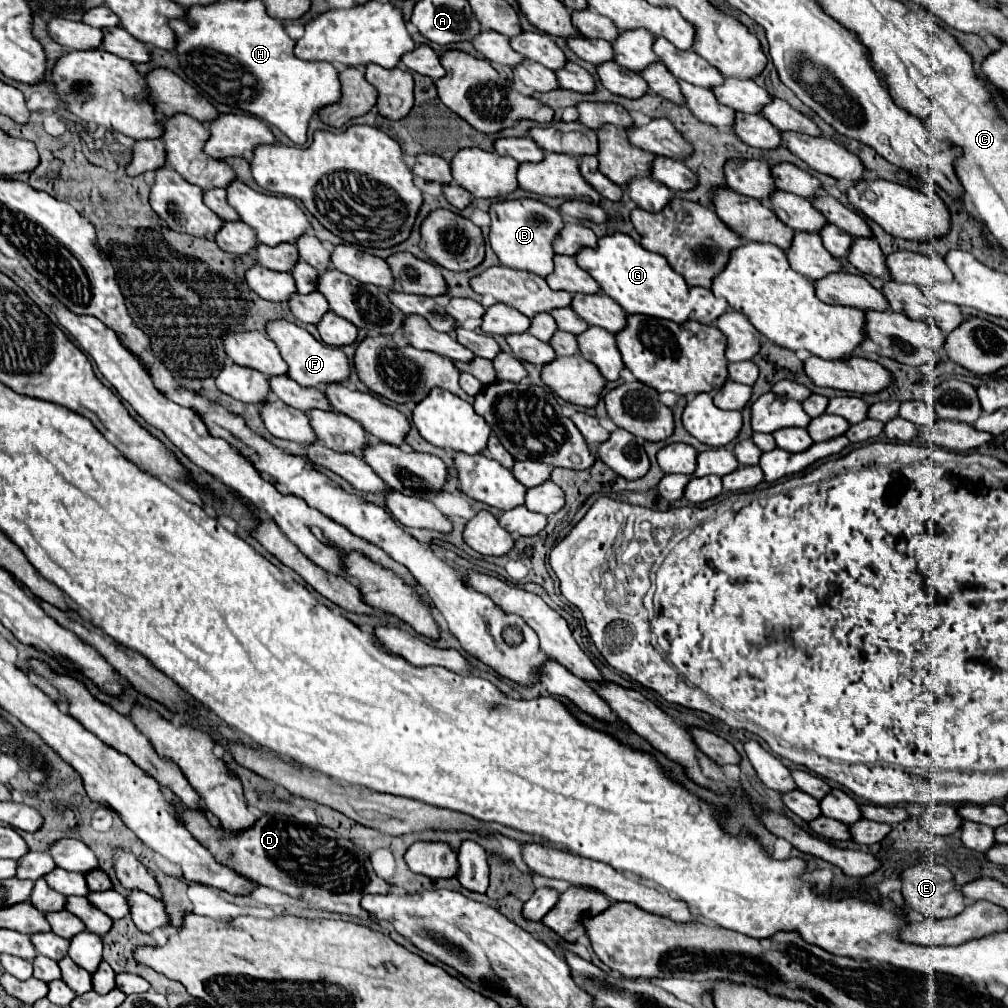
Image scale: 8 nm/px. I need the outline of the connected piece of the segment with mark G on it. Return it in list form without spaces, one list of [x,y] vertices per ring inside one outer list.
[[[626,233],[604,235],[598,239],[596,247],[580,247],[576,253],[576,263],[600,285],[600,291],[620,303],[628,315],[640,313],[658,319],[670,319],[674,323],[684,323],[690,319],[694,307],[690,303],[688,285],[682,275],[672,271],[662,255],[646,251]]]

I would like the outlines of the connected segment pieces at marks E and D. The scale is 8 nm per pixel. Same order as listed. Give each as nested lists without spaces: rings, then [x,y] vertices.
[[[928,861],[928,863],[918,863],[912,867],[906,867],[900,873],[900,881],[902,881],[902,895],[904,895],[906,905],[912,911],[922,913],[924,917],[936,917],[936,919],[954,917],[960,911],[964,911],[964,907],[966,907],[964,895],[956,889],[954,875],[950,873],[948,867],[944,867],[940,863]]]
[[[174,795],[174,807],[188,831],[226,867],[238,871],[252,883],[276,889],[296,901],[314,905],[330,913],[342,913],[350,917],[374,919],[362,909],[360,901],[366,893],[384,895],[394,887],[378,877],[372,869],[368,855],[352,841],[338,837],[332,829],[322,825],[310,825],[286,815],[264,813],[252,827],[242,831],[226,831],[222,825],[212,825],[208,813],[202,809],[184,807]]]

